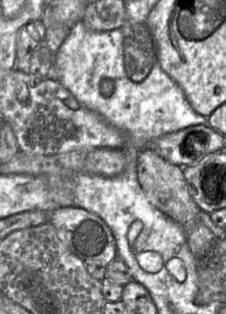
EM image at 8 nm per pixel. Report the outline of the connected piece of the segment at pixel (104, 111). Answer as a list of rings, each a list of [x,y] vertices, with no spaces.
[[[78,21],[76,24],[71,26],[66,39],[64,40],[64,42],[62,43],[62,45],[54,55],[51,76],[48,76],[48,77],[54,77],[75,97],[75,99],[80,104],[99,114],[109,124],[111,124],[112,126],[120,130],[121,133],[125,135],[125,137],[135,137],[135,139],[150,140],[150,139],[161,137],[169,133],[180,131],[189,126],[207,124],[207,118],[194,111],[194,109],[191,107],[190,103],[188,102],[181,87],[163,71],[158,61],[154,63],[149,75],[143,81],[134,82],[131,79],[129,79],[129,77],[127,76],[125,64],[124,64],[123,33],[121,29],[114,29],[111,31],[94,31],[94,30],[88,29],[82,21]]]

